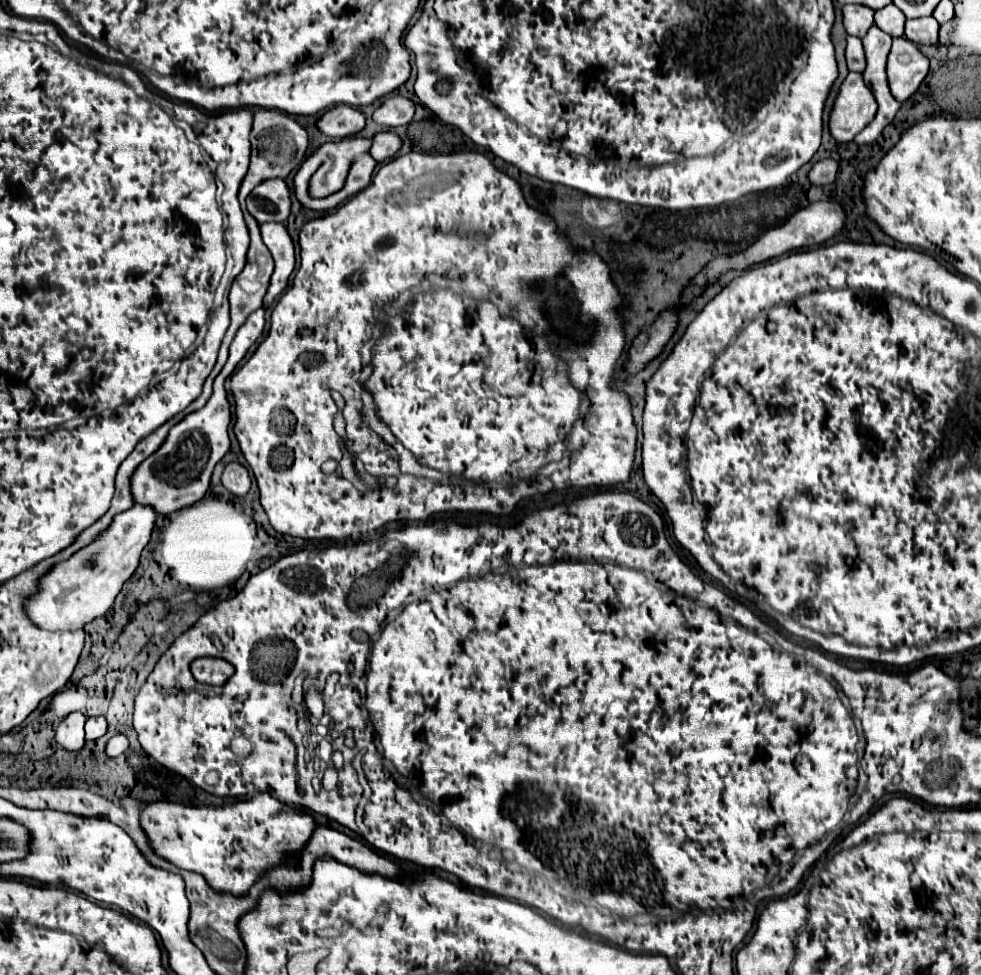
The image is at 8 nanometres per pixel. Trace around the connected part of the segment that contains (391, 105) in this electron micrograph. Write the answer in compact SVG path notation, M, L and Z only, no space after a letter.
M390 96L382 102L382 106L374 112L372 120L380 126L396 128L406 126L412 122L414 116L414 102L406 96Z

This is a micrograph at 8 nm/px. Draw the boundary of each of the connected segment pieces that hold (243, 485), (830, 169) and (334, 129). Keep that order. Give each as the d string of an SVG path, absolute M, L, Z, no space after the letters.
M230 462L230 464L226 464L226 468L222 472L222 484L234 496L244 496L250 490L250 486L252 486L252 478L250 478L248 470L242 464Z
M826 158L826 160L816 162L808 176L814 184L826 186L826 184L832 184L836 180L836 174L838 174L838 162L832 158Z
M334 106L320 120L318 128L330 138L354 136L366 126L366 116L354 106Z

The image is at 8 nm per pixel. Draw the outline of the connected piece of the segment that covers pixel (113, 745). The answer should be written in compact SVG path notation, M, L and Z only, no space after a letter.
M118 734L118 736L114 736L114 738L110 738L110 742L108 742L108 746L106 746L106 754L108 756L120 756L120 754L124 754L126 750L128 750L128 746L130 746L130 742L128 742L128 738L124 736L124 734Z

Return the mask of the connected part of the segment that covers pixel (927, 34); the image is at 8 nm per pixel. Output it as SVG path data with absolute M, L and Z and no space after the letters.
M934 16L906 20L906 38L914 44L936 44L940 24Z

